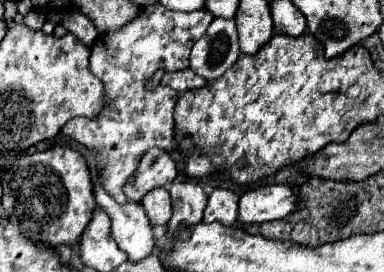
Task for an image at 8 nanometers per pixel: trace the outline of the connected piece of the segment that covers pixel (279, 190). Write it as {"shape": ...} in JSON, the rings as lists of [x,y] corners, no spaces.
{"shape":[[[272,183],[246,191],[238,203],[238,225],[282,219],[296,209],[298,197],[290,185]]]}

